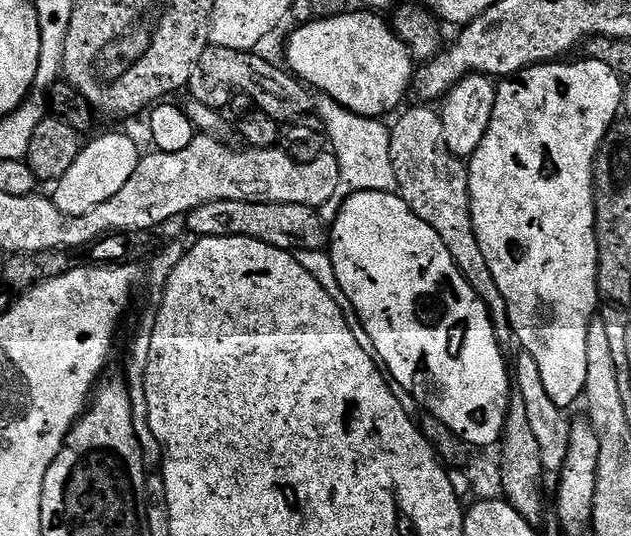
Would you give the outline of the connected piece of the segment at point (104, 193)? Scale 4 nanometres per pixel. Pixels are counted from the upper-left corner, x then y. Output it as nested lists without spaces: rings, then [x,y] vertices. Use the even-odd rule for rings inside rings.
[[[107,132],[88,144],[86,141],[80,147],[77,162],[73,162],[69,170],[65,170],[60,180],[54,181],[53,199],[57,210],[61,210],[61,214],[80,216],[89,214],[89,210],[101,206],[101,202],[109,202],[109,198],[113,198],[113,194],[121,191],[121,186],[125,186],[125,182],[133,178],[133,170],[137,170],[140,159],[141,151],[139,152],[138,146],[119,132]]]

